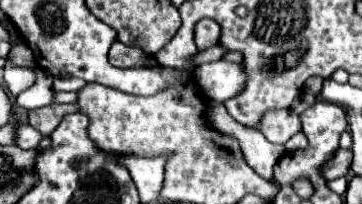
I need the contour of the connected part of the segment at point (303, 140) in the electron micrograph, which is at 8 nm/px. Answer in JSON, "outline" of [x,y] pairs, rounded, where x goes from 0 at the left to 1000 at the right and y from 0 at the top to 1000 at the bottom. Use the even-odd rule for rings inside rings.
{"outline":[[[831,642],[815,657],[787,706],[790,740],[804,745],[823,730],[843,730],[851,711],[851,691],[840,652]]]}

